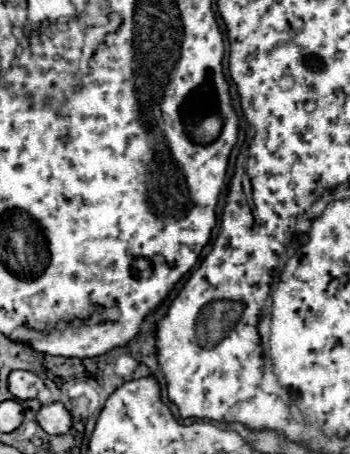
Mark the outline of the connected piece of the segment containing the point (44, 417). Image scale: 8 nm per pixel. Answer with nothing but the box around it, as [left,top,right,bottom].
[37,402,71,434]

